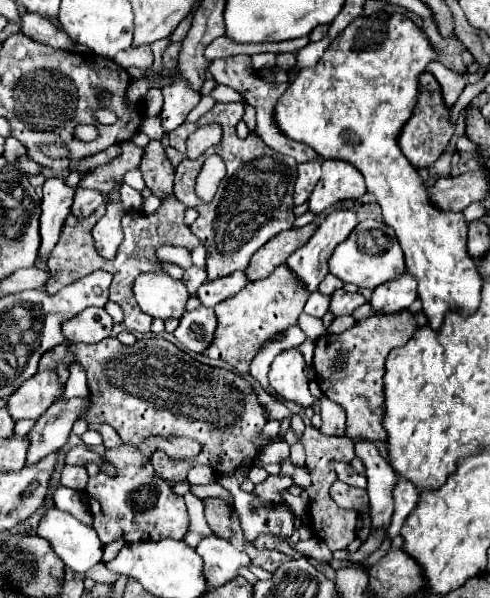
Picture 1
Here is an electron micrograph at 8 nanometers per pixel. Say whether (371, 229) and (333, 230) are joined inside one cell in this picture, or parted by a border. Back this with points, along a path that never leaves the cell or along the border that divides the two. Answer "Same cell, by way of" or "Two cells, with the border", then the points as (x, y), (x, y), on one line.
Two cells, with the border (330, 273), (329, 258), (333, 255), (335, 248), (349, 237), (349, 234), (355, 229), (358, 222)

